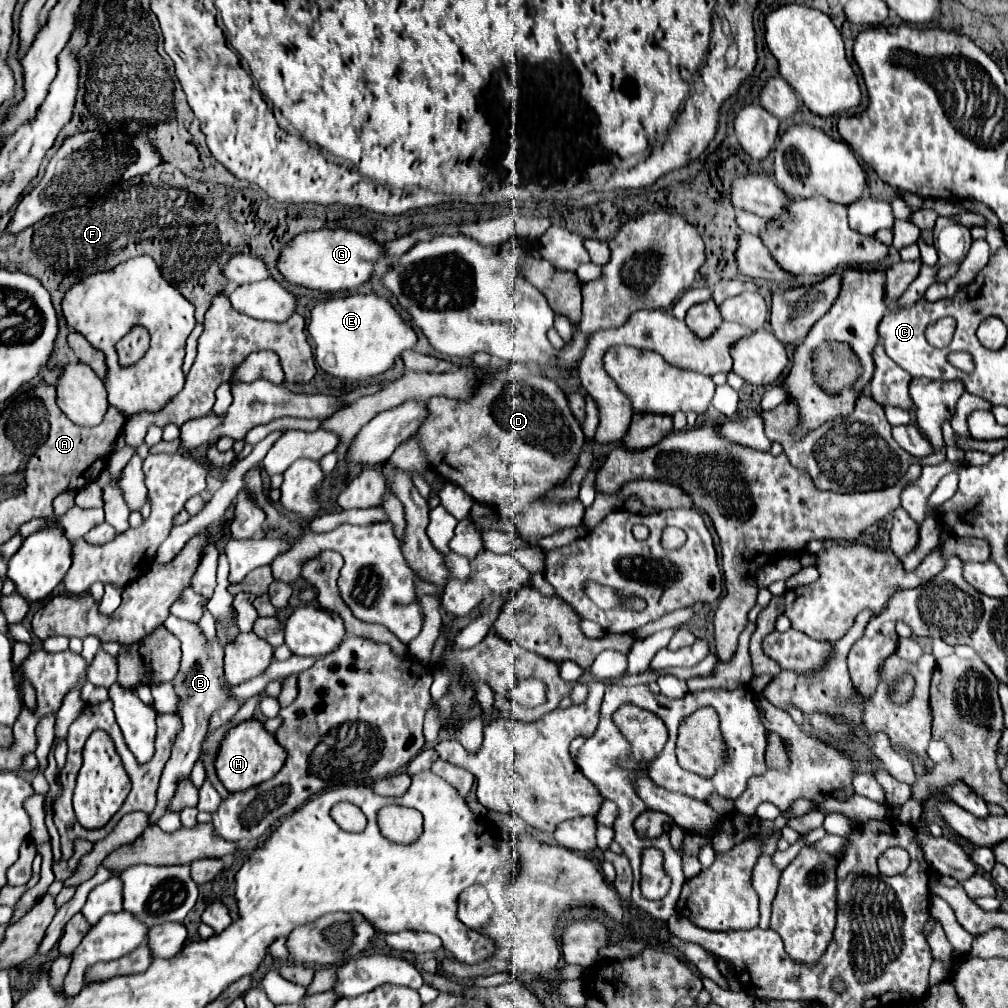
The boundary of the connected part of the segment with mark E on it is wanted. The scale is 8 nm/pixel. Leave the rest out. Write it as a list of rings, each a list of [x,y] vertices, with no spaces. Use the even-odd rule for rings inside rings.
[[[352,294],[316,304],[310,314],[308,334],[314,342],[316,364],[330,376],[352,382],[386,372],[402,352],[412,350],[418,342],[416,330],[406,324],[386,298],[376,294]]]

